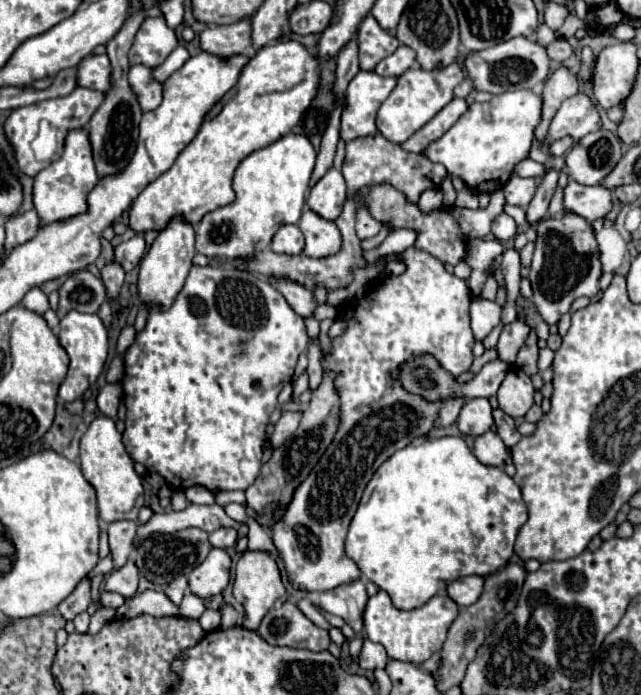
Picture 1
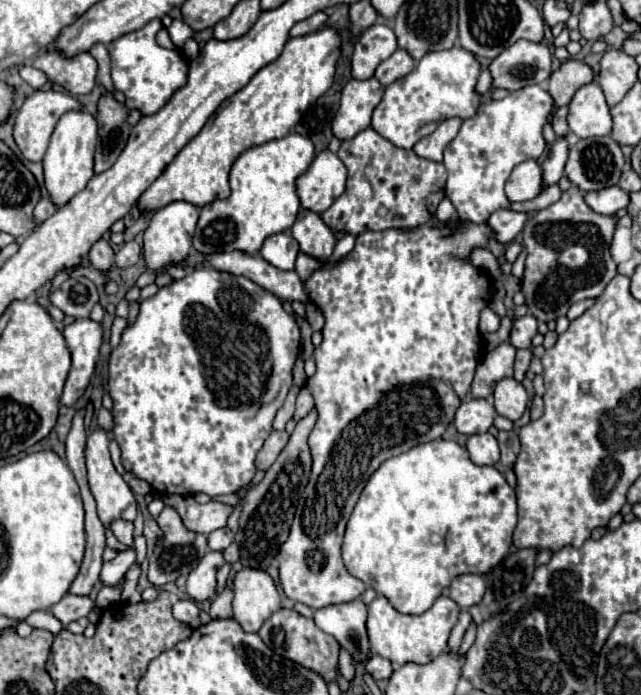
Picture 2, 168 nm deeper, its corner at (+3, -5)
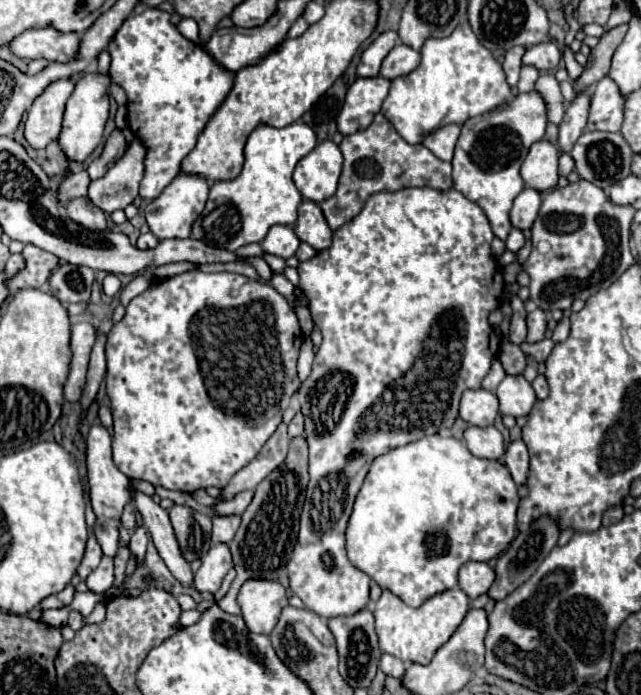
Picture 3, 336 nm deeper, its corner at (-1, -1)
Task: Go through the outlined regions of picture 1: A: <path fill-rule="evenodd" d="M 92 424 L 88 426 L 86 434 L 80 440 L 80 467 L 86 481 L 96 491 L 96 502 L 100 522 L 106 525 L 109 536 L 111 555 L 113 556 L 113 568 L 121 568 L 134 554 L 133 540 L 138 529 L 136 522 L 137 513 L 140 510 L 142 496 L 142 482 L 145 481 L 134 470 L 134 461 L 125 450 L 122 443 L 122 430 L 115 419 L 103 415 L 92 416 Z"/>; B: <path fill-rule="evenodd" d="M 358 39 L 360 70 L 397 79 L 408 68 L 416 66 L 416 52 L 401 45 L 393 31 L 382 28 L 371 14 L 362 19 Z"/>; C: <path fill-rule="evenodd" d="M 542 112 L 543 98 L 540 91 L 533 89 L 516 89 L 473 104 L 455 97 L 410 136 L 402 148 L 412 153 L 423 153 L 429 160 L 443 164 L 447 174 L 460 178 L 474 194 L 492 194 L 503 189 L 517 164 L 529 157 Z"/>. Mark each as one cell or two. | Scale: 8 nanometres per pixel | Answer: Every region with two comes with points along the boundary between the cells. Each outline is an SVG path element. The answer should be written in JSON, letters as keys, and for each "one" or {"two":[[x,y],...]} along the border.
{"A":{"two":[[135,520],[118,519],[105,524]]},"B":{"two":[[400,44],[392,53],[384,57],[374,67],[374,70]]},"C":{"two":[[469,104],[463,114],[422,152]]}}

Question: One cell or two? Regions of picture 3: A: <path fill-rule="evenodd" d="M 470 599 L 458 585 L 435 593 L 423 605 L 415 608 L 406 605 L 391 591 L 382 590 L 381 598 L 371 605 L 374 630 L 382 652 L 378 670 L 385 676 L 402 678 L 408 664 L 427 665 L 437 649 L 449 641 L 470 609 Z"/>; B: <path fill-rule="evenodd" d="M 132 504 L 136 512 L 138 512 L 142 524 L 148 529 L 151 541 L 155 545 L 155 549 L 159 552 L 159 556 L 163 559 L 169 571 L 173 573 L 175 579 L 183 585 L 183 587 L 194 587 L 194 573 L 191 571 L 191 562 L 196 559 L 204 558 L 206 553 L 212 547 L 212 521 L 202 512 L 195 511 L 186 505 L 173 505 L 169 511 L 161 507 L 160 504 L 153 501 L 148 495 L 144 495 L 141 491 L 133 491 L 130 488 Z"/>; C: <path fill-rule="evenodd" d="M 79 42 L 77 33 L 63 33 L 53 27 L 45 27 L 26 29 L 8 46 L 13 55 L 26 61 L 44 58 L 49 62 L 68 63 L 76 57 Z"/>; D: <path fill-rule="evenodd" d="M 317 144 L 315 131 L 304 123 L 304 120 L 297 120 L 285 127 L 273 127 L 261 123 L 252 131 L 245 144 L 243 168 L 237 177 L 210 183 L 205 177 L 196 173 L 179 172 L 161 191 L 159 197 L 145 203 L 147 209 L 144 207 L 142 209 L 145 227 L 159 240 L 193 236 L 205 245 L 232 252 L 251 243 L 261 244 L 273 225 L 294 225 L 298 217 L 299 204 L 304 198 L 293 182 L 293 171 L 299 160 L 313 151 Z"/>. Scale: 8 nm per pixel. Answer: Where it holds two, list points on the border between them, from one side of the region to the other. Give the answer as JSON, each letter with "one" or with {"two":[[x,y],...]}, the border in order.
{"A":{"two":[[382,654],[392,654],[408,663]]},"B":{"two":[[168,511],[168,517],[176,541],[182,554],[190,562]]},"C":"one","D":{"two":[[211,183],[208,188],[205,204],[190,226],[191,235]]}}

